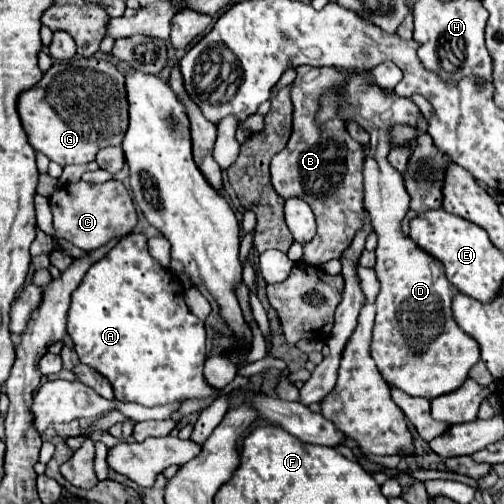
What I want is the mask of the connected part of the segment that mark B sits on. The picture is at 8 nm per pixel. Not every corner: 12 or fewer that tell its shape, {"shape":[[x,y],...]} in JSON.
{"shape":[[300,65],[294,129],[272,185],[304,199],[316,235],[304,265],[338,259],[362,219],[364,149],[314,121],[332,67]]}

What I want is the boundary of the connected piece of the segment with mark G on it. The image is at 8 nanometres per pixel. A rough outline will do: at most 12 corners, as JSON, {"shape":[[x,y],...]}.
{"shape":[[56,61],[20,93],[30,145],[90,163],[128,129],[124,73]]}

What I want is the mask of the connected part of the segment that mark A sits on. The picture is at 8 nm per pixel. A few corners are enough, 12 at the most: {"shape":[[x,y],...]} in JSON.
{"shape":[[130,233],[68,335],[120,401],[218,399],[206,329]]}

